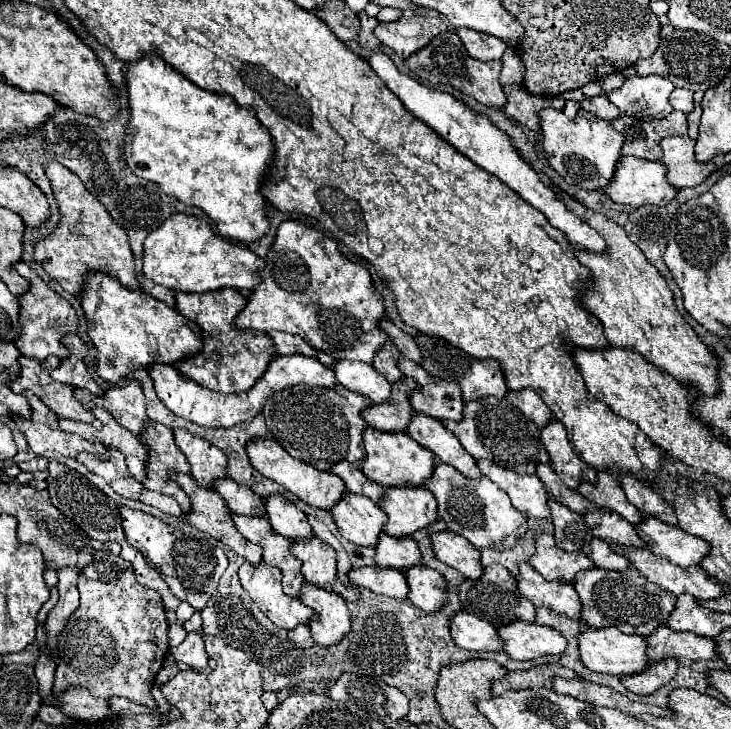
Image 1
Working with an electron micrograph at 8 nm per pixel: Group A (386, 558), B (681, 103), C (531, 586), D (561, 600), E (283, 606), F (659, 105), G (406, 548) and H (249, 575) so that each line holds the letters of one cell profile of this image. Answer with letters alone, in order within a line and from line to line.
A G
B
C D
E H
F

